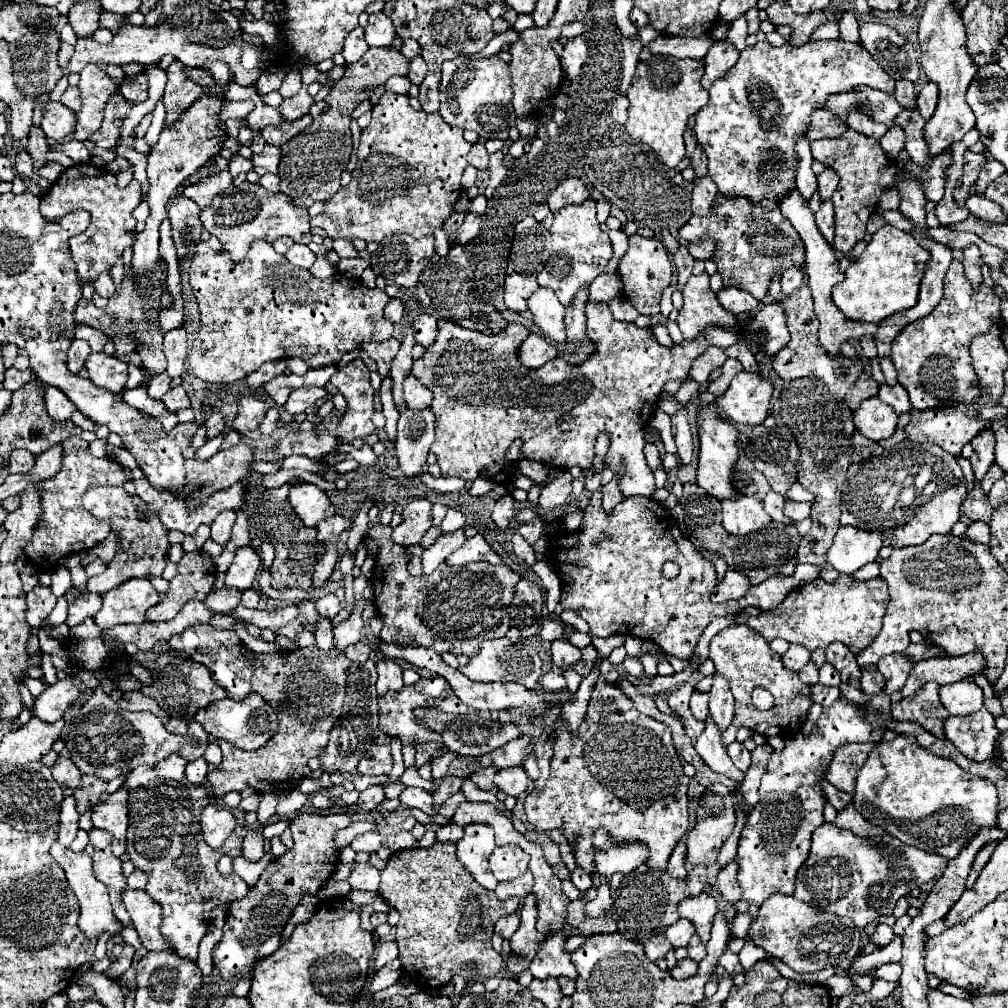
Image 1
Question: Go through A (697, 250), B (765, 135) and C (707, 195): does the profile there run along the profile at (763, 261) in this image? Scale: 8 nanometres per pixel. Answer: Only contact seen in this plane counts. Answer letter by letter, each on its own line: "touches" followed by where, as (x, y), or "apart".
A: touches (709, 237)
B: touches (747, 198)
C: touches (711, 209)

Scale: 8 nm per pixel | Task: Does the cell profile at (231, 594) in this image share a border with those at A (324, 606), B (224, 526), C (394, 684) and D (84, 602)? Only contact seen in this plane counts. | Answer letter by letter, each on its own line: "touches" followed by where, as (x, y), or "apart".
A: apart
B: apart
C: apart
D: apart

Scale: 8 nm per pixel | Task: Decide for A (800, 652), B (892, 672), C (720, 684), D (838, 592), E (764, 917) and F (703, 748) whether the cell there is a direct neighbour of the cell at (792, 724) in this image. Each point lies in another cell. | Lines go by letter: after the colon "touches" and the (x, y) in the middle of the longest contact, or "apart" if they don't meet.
A: touches (786, 667)
B: apart
C: touches (733, 698)
D: touches (754, 630)
E: apart
F: touches (722, 742)

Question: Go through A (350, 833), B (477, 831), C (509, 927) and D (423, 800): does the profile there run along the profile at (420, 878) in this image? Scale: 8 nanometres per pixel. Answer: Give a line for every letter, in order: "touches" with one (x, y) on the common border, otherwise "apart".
A: apart
B: touches (469, 872)
C: touches (503, 916)
D: apart

